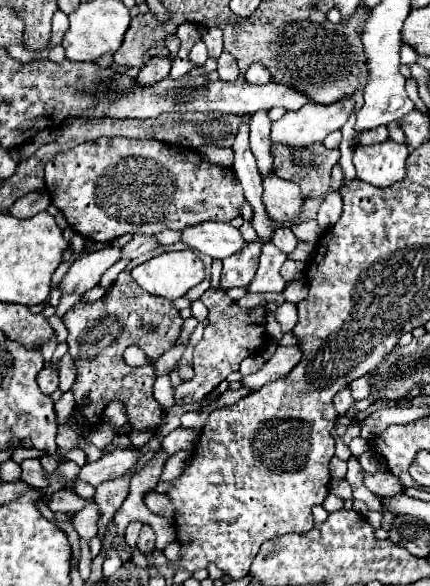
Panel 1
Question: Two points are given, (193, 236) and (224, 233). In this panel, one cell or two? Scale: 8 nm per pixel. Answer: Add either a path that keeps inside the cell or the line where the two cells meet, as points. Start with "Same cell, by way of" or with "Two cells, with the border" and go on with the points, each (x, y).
Same cell, by way of (208, 235)

